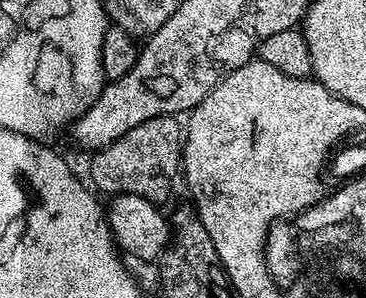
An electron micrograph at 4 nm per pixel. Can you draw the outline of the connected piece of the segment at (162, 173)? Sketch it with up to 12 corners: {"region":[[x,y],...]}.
{"region":[[150,117],[91,156],[108,197],[164,205],[182,167],[182,123]]}

